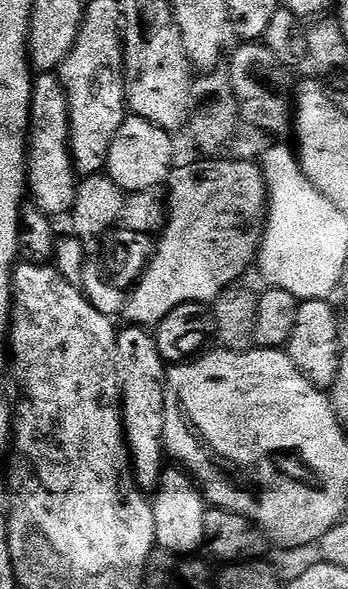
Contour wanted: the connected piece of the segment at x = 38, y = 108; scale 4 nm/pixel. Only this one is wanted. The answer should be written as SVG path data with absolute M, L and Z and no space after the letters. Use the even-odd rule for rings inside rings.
M40 73L32 80L32 109L35 119L31 122L26 151L26 181L33 206L48 218L69 214L76 196L77 178L72 161L68 102L60 90L60 80L55 74Z

